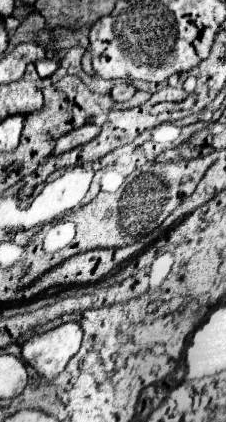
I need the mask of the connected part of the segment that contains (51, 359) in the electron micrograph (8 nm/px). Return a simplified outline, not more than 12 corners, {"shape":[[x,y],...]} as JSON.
{"shape":[[80,323],[26,339],[22,359],[44,379],[78,353]]}

